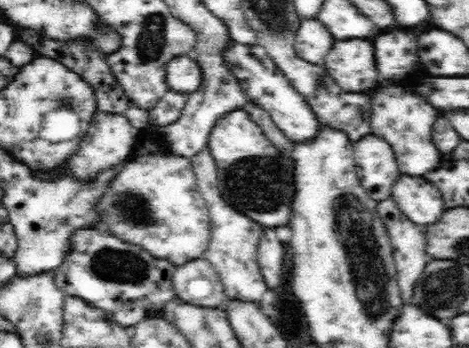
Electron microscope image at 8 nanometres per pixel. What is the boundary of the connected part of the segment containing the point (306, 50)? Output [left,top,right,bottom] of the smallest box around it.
[297,18,333,63]

